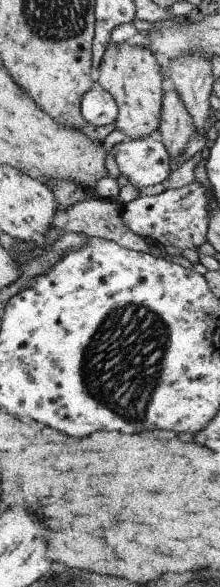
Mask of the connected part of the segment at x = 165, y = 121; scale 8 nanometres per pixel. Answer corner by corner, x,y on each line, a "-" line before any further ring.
176,91
163,96
158,130
172,166
172,163
179,162
196,133
195,122

